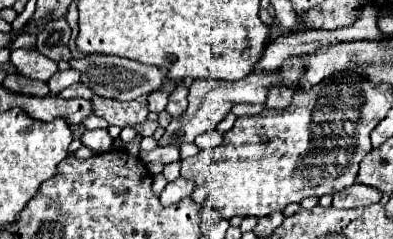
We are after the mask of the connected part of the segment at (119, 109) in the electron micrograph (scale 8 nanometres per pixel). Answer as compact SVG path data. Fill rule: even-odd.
M83 83L73 85L73 97L89 99L93 103L93 113L103 117L109 125L135 127L147 121L147 97L139 97L135 101L115 101L115 99L99 97Z

